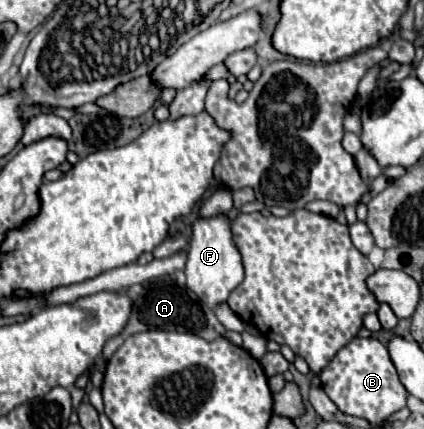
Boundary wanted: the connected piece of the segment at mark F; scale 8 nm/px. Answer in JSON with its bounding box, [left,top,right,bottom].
[187,214,243,308]

